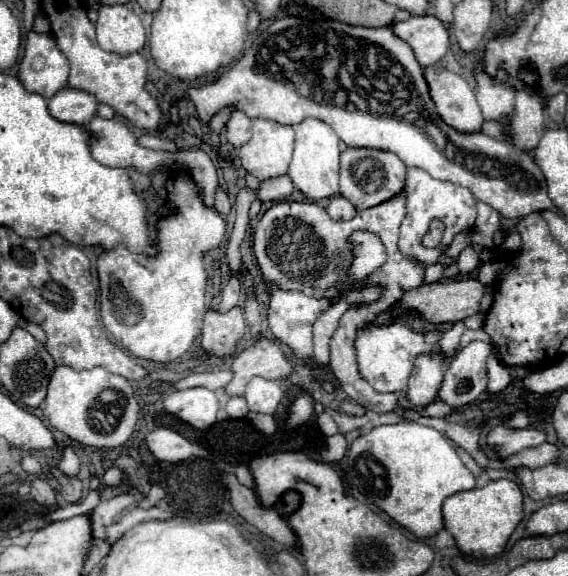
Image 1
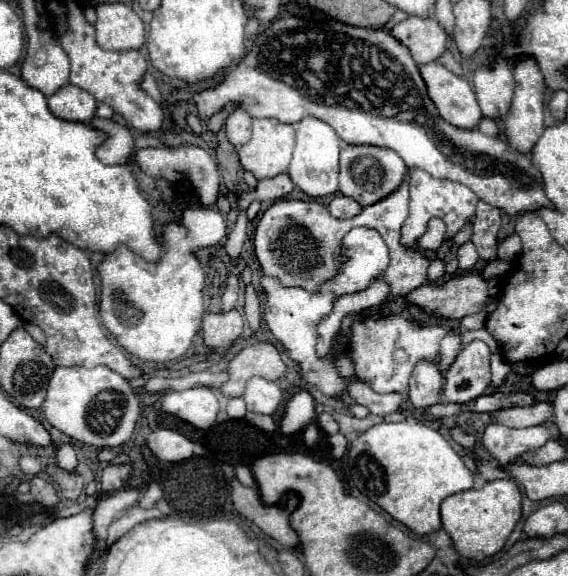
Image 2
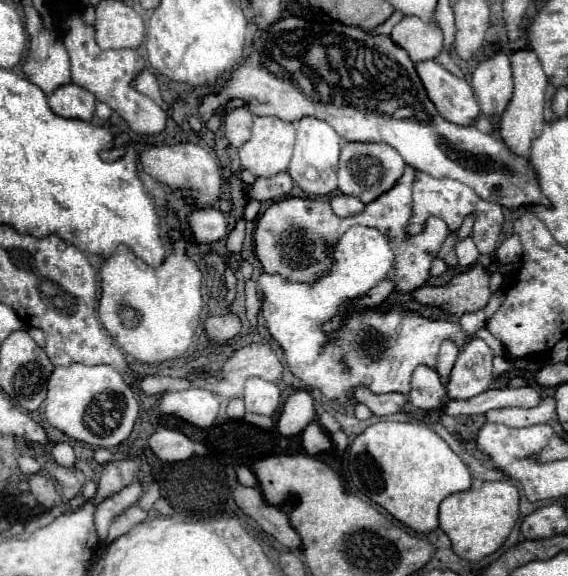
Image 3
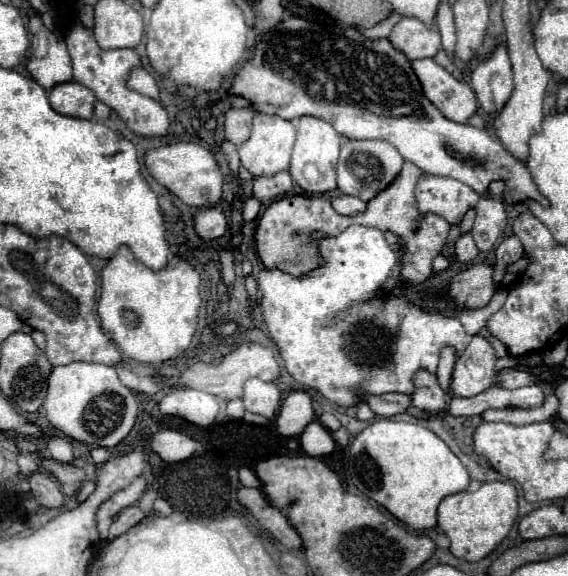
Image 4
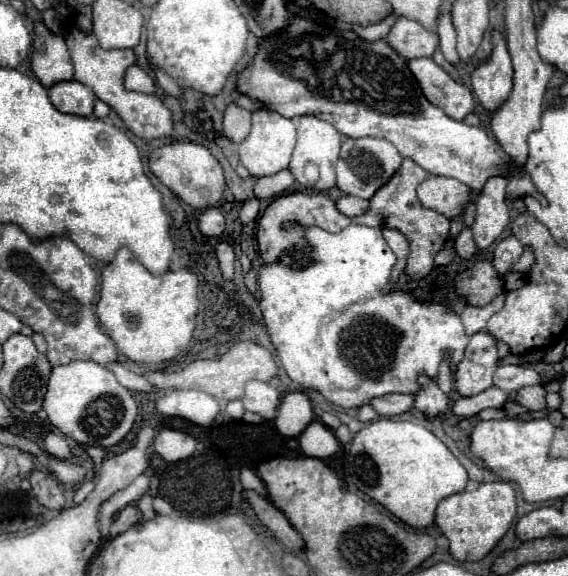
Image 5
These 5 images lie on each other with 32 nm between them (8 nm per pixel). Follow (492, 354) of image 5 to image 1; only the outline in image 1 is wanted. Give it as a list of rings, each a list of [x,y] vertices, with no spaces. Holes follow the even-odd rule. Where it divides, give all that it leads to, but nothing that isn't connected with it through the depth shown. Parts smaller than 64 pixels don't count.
[[[474,340],[456,352],[446,364],[438,400],[452,406],[456,412],[462,412],[468,404],[476,402],[486,392],[486,358],[490,352],[492,346],[482,340]]]

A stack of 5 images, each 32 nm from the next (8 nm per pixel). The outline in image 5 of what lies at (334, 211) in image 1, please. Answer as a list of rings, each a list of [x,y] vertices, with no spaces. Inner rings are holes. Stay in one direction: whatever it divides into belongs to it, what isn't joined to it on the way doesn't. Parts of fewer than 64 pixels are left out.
[[[342,196],[334,204],[336,204],[336,210],[342,212],[344,216],[358,216],[368,210],[368,200],[360,200],[356,196]]]

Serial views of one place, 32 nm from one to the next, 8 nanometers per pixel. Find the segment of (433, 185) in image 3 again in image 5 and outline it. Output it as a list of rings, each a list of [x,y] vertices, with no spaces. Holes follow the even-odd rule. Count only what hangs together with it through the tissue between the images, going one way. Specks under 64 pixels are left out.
[[[430,176],[416,188],[416,196],[422,204],[422,208],[434,210],[444,214],[448,220],[454,220],[456,216],[464,214],[466,206],[470,202],[476,202],[476,194],[466,184],[444,178],[444,176]]]

